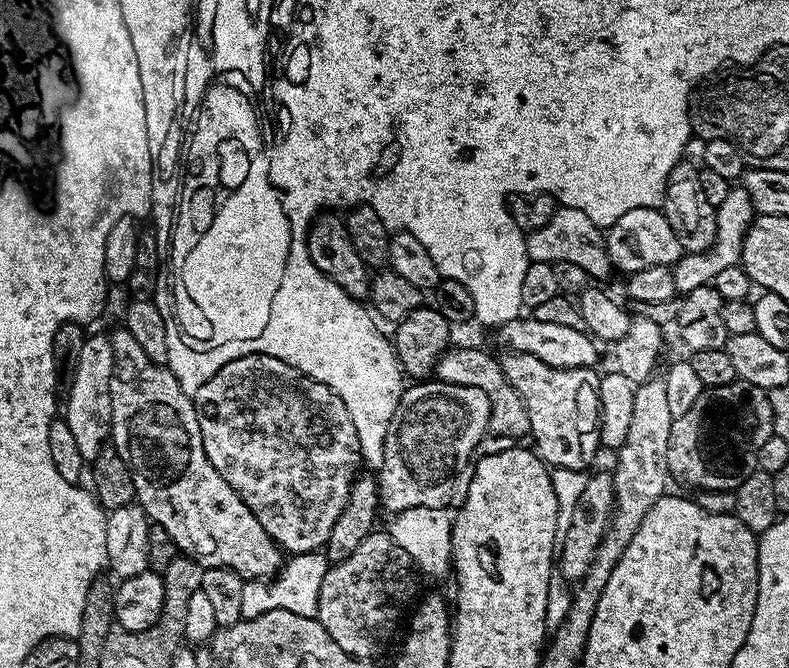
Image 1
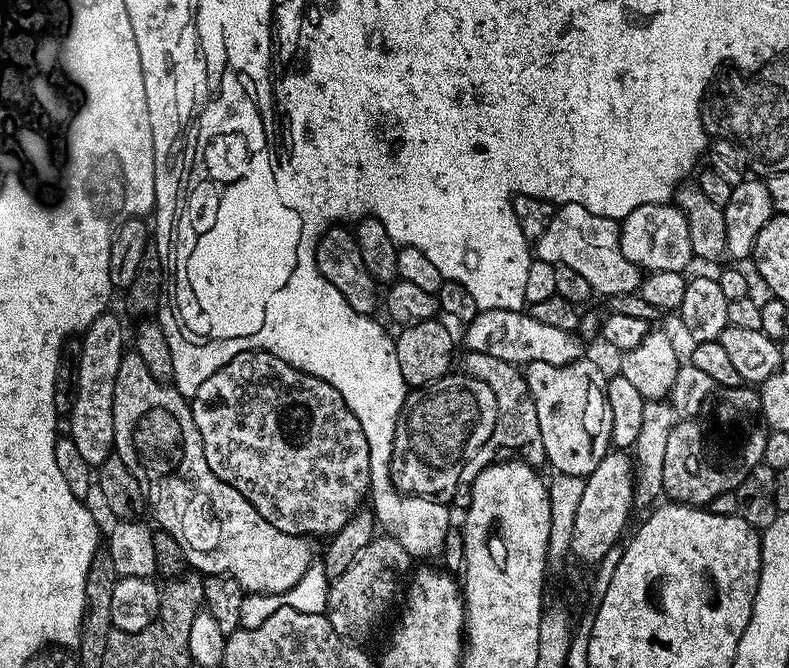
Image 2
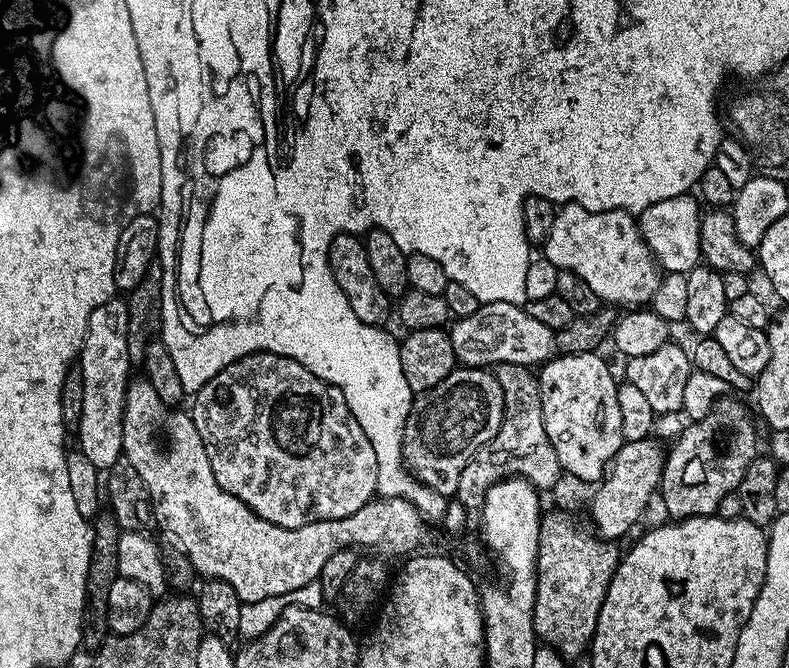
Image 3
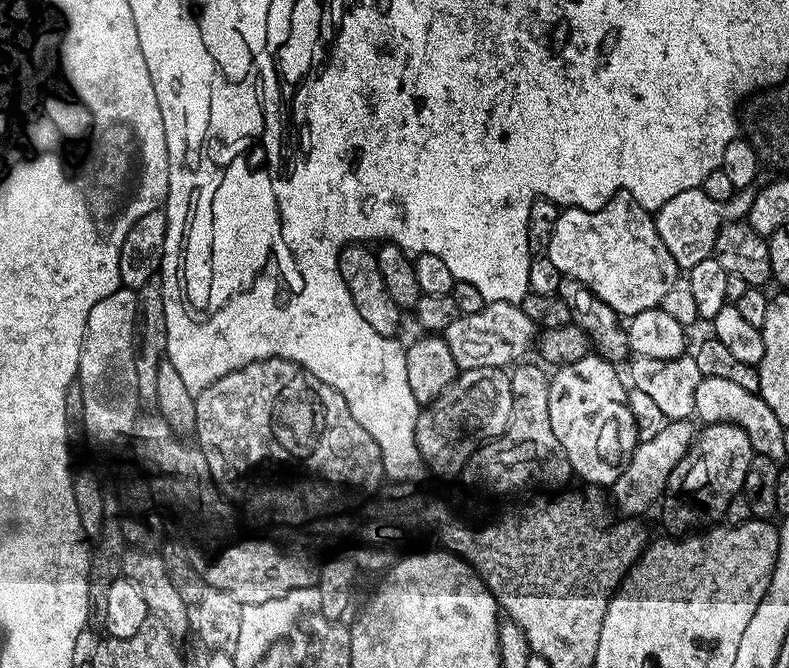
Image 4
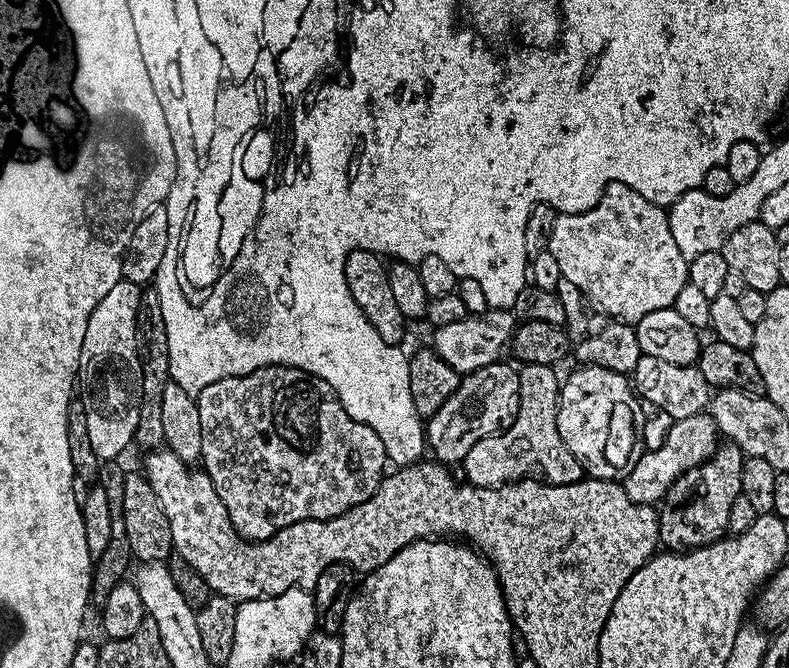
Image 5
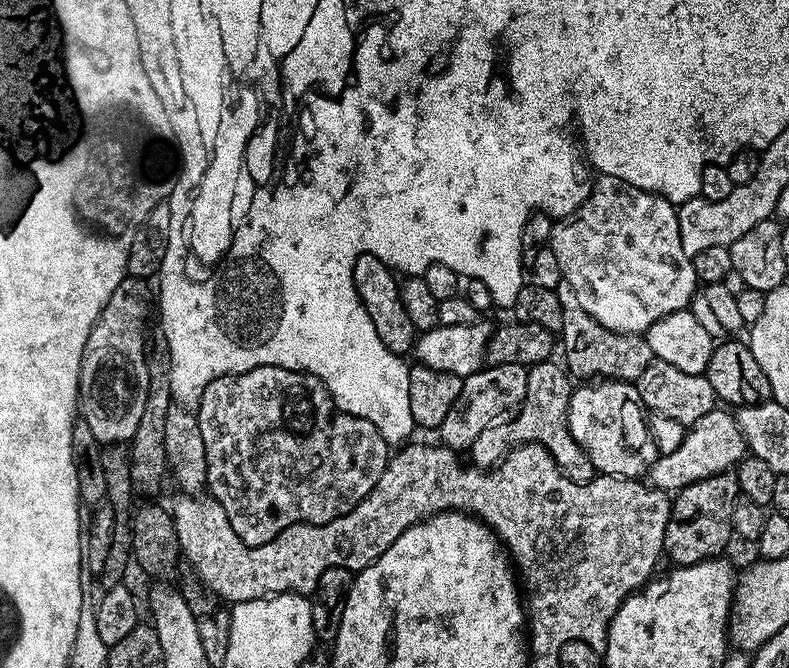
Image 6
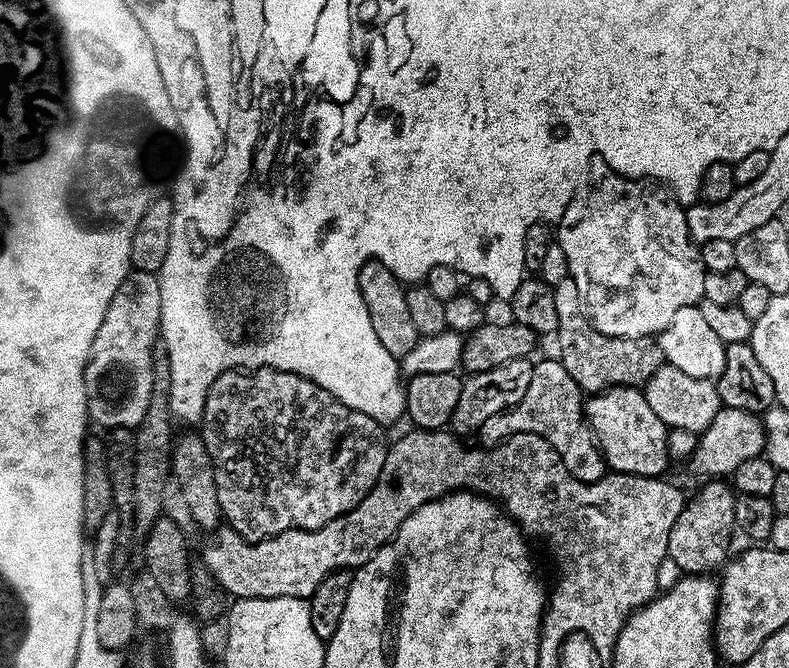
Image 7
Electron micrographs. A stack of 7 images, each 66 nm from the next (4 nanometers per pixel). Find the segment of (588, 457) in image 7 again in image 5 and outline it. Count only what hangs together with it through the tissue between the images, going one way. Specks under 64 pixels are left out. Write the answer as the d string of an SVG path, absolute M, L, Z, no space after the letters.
M525 364L519 369L520 373L520 401L518 402L518 414L511 426L503 432L482 438L482 442L474 442L470 454L462 461L464 468L463 479L467 483L479 488L497 488L503 484L510 484L514 480L523 480L531 477L536 468L540 467L539 475L550 484L573 484L585 479L586 473L578 458L570 454L566 442L562 442L562 434L558 434L558 422L556 411L558 410L558 398L560 397L561 377L556 377L557 369L553 365Z

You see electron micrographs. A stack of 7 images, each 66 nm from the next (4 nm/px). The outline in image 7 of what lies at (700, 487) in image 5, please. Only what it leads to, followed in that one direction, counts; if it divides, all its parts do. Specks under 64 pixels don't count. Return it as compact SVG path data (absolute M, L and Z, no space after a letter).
M712 478L697 490L693 496L689 495L684 501L682 514L674 522L674 530L670 530L670 542L668 543L668 560L676 568L681 568L681 573L689 576L702 576L712 574L729 559L730 551L728 547L732 544L732 536L736 532L736 523L734 522L734 502L737 493L734 491L731 483L725 482L720 478Z

